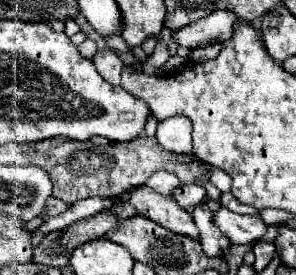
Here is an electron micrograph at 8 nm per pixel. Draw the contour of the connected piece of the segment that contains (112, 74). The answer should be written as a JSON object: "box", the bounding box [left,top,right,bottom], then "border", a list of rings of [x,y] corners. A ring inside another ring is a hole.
{"box":[93,50,123,86],"border":[[[99,50],[99,52],[93,56],[93,64],[95,64],[97,72],[99,72],[109,84],[113,84],[113,86],[120,85],[123,62],[119,60],[119,56],[117,56],[113,50]]]}

